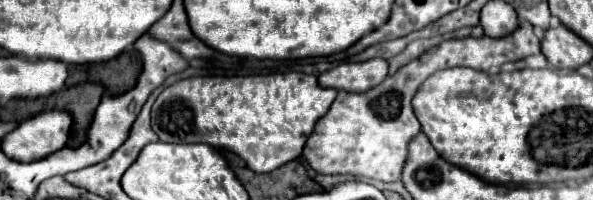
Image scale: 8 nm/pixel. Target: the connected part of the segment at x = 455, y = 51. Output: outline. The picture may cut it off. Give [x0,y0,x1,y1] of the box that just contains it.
[304,21,540,181]

